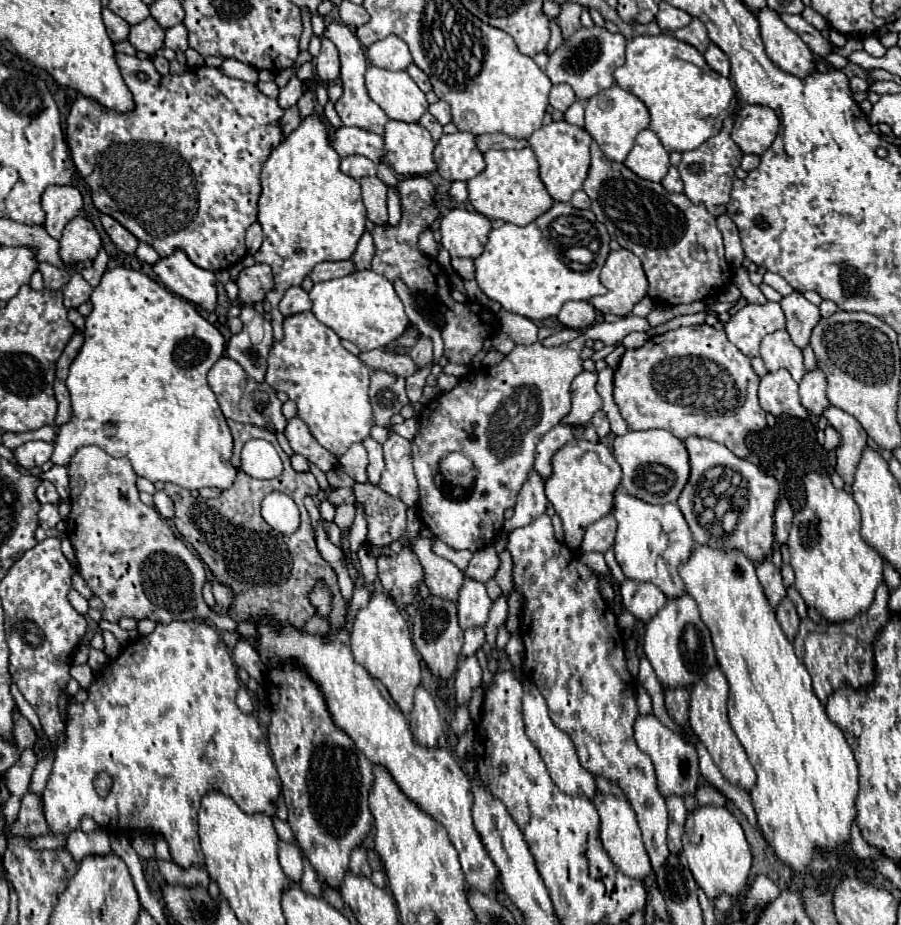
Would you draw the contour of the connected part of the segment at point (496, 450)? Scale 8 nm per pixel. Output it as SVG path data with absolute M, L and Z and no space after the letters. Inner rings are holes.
M628 316L620 322L608 324L608 322L598 322L578 334L572 342L546 348L540 342L522 346L518 344L506 358L496 364L496 366L480 366L460 378L460 382L450 390L442 392L436 400L428 402L418 416L420 422L420 432L412 440L412 462L414 462L414 472L420 484L420 502L418 502L418 512L424 524L438 536L438 540L446 542L454 550L470 550L476 552L482 546L494 544L498 534L502 532L504 526L504 510L512 508L518 496L518 490L528 478L528 472L534 466L534 452L536 444L540 438L554 428L556 424L562 422L562 418L570 412L570 384L572 380L582 372L582 358L580 352L584 348L586 340L604 340L604 344L618 344L624 340L624 336L632 332L650 332L652 326L648 324L646 318L638 316ZM448 452L462 452L466 454L474 466L476 466L476 482L470 492L464 492L458 500L452 496L446 496L446 492L436 486L436 474L438 474L438 462L448 454Z

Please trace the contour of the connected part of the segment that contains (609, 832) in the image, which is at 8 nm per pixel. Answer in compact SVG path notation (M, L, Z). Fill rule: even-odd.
M596 794L592 802L600 814L600 842L602 842L604 850L608 852L610 860L626 876L636 878L636 880L644 880L652 872L652 868L650 868L650 860L648 860L648 854L646 854L644 844L642 844L642 834L640 834L632 806L626 800L620 800L612 794Z

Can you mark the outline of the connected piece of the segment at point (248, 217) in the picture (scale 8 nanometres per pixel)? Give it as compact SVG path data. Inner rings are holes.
M122 52L116 54L116 62L120 66L120 72L124 76L126 86L130 88L132 96L134 96L134 112L130 114L118 114L114 110L106 110L102 108L98 102L78 96L70 108L70 116L68 116L68 128L66 128L66 140L72 152L72 160L78 168L78 172L82 174L84 182L90 188L90 196L94 200L94 206L104 212L110 214L112 218L118 218L118 222L122 222L122 226L126 226L126 230L130 230L140 242L146 242L150 246L154 246L154 250L160 256L168 256L174 252L174 248L182 248L188 258L204 268L204 270L226 270L230 266L234 266L236 262L240 262L246 256L246 244L244 244L244 236L250 224L256 222L256 202L260 198L260 166L262 162L268 158L270 150L274 146L280 144L282 140L282 116L284 110L278 106L276 100L264 96L256 84L238 80L238 78L230 78L224 74L222 68L212 68L212 66L202 66L196 70L186 70L184 74L158 74L152 60L140 60L136 56L126 56ZM144 72L148 74L148 80L140 80L138 74Z

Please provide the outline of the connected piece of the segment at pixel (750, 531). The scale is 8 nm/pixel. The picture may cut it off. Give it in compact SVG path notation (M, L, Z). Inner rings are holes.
M690 436L684 440L690 454L690 480L684 486L678 506L694 534L698 544L708 544L714 548L736 548L742 550L752 562L770 558L774 544L774 508L778 502L778 482L766 476L758 466L734 456L726 446ZM722 466L722 474L706 474L706 470ZM728 510L738 512L738 524L732 532L724 532L720 516Z

